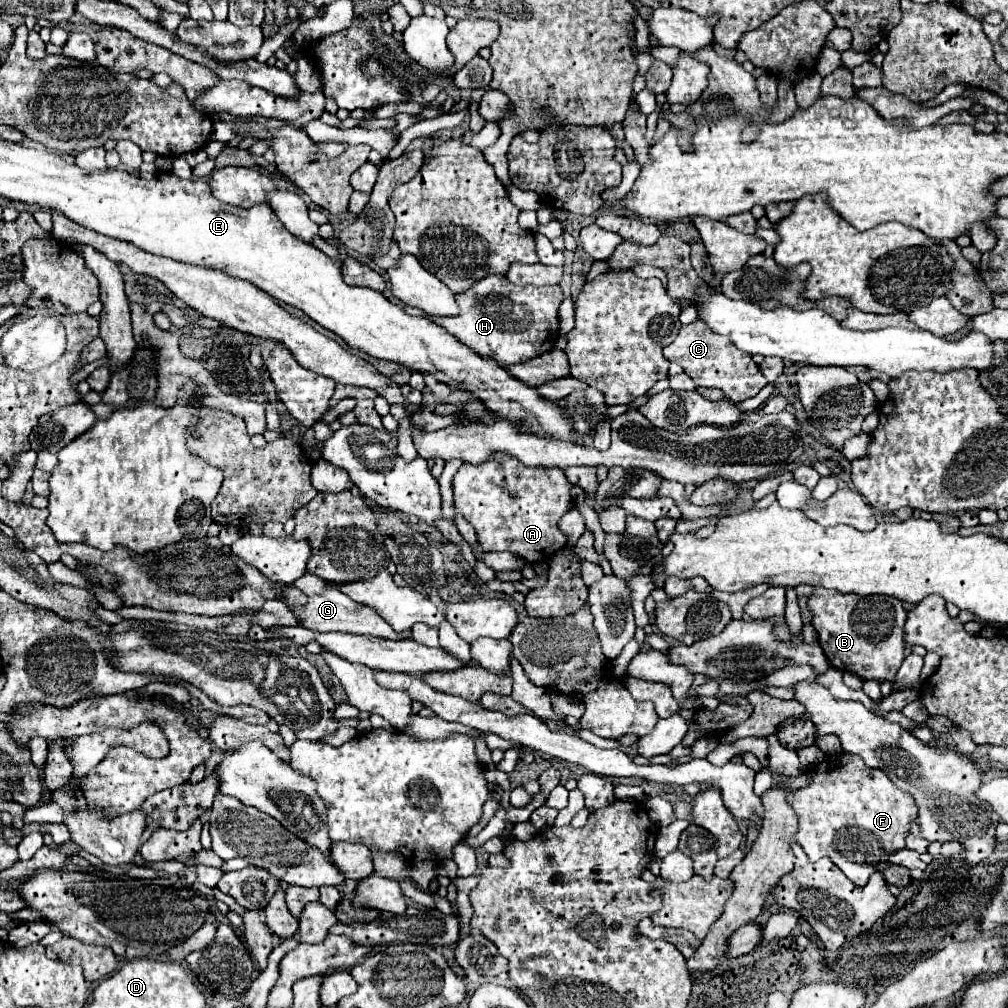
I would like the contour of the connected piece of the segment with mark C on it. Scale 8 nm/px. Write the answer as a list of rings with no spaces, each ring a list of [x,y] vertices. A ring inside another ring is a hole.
[[[701,319],[683,325],[677,339],[663,349],[663,357],[671,363],[681,365],[683,371],[695,381],[695,385],[721,389],[731,401],[743,401],[747,397],[753,397],[767,385],[767,379],[753,363],[751,355],[735,349],[727,335],[719,335],[707,329],[707,325]]]

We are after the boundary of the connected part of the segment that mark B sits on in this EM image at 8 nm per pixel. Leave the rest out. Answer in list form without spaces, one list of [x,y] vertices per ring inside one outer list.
[[[815,587],[807,607],[819,645],[831,667],[855,673],[863,681],[875,679],[879,683],[895,683],[895,675],[905,657],[903,625],[907,621],[907,613],[899,599],[883,595],[843,595],[839,591]]]

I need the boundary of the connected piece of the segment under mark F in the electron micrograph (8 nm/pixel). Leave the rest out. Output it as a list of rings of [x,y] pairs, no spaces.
[[[839,753],[809,771],[809,785],[787,795],[799,817],[795,841],[811,861],[829,857],[855,885],[865,885],[875,869],[889,865],[895,849],[905,847],[909,823],[917,819],[913,797],[901,791],[883,771],[867,767],[851,753]]]

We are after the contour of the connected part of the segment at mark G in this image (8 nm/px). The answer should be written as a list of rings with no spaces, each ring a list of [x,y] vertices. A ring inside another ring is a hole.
[[[305,573],[303,577],[297,579],[297,583],[283,585],[283,583],[273,583],[273,587],[281,593],[285,587],[297,587],[301,593],[307,595],[307,605],[291,605],[287,597],[279,597],[279,601],[287,603],[293,611],[293,615],[299,619],[299,625],[313,629],[313,631],[343,631],[343,633],[357,633],[357,635],[373,635],[373,637],[383,637],[383,639],[399,639],[399,635],[383,621],[375,611],[371,611],[367,605],[351,601],[345,593],[341,593],[335,585],[329,585],[321,577],[315,577],[311,573]]]

